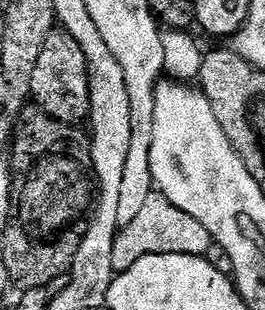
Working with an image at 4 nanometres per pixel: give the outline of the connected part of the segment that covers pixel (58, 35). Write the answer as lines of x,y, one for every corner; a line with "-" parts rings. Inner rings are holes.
54,30
46,38
46,46
42,46
42,54
38,54
38,66
34,66
31,99
41,112
50,114
63,124
79,125
87,121
90,82
86,54
82,54
82,46
78,46
78,42
74,42
68,32

